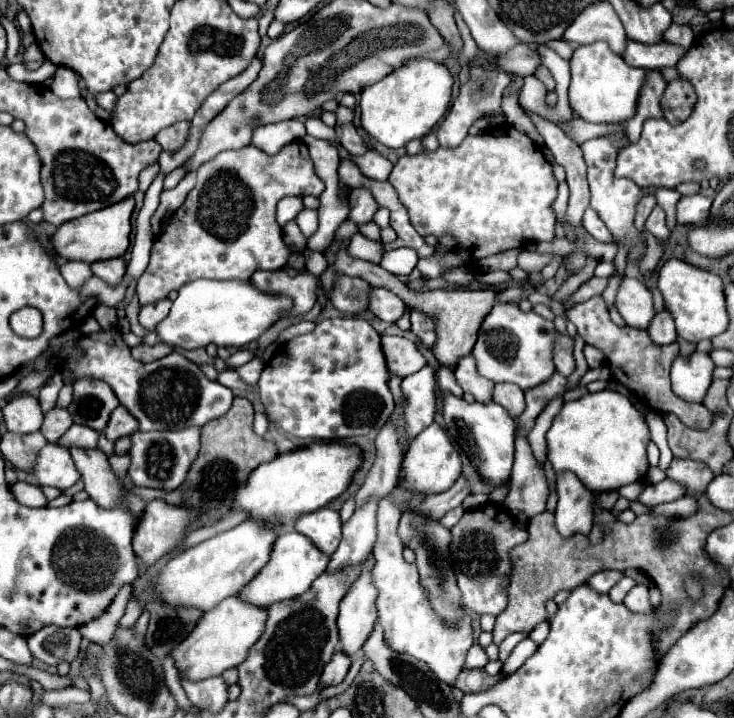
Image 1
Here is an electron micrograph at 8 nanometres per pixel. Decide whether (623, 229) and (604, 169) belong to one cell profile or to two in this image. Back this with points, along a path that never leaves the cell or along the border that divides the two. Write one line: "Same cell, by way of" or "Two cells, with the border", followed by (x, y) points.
Same cell, by way of (604, 199)

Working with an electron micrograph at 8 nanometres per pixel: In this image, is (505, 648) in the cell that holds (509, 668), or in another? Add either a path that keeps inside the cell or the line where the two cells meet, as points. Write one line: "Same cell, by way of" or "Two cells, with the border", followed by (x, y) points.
Two cells, with the border (503, 664), (510, 657), (510, 654), (512, 654), (514, 648), (516, 648), (516, 646), (526, 636)

